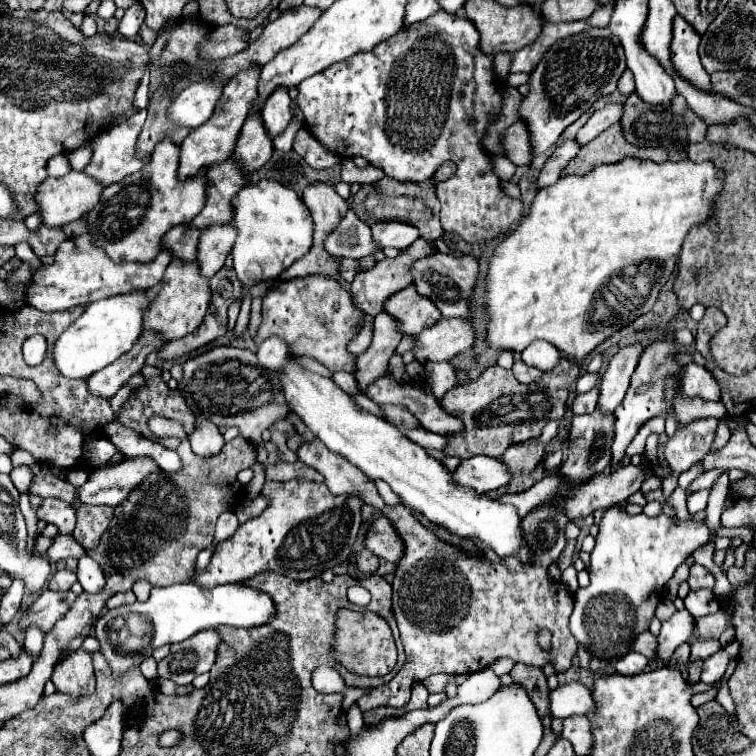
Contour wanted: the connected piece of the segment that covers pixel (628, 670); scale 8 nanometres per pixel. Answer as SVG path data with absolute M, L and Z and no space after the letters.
M629 651L623 659L619 659L619 661L615 663L615 669L617 669L619 673L625 673L625 675L637 675L637 673L645 671L647 663L649 663L647 657L643 657L643 655L637 653L637 651Z

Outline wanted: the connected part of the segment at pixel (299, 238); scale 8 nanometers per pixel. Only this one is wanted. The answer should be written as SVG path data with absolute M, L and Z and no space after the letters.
M261 179L257 185L243 187L233 199L235 227L239 229L237 243L231 249L235 273L245 287L241 313L235 325L235 337L243 337L251 313L251 287L263 281L277 281L285 269L309 253L313 247L313 221L303 199L289 187L271 179Z

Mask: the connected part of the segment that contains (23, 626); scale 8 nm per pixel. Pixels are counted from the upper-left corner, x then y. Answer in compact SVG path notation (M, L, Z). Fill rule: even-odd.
M43 591L29 609L21 611L19 629L25 633L31 625L39 627L41 631L49 631L71 607L75 601L73 591Z

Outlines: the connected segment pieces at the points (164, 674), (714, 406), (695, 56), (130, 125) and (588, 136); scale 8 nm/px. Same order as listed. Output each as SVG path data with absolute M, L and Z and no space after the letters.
M207 629L189 637L183 643L171 645L171 653L157 663L157 675L177 685L189 685L195 675L209 671L215 663L219 635L215 629Z
M677 391L673 407L679 417L679 425L685 425L687 421L701 419L701 417L715 417L715 419L725 417L725 407L719 401L713 403L713 401L701 401L701 399L687 399L681 395L681 391Z
M675 15L671 39L671 63L675 67L675 73L679 73L679 77L693 87L703 89L705 93L715 93L709 81L709 73L699 61L699 41L701 37L695 33L695 29L691 29L683 17Z
M143 109L137 113L137 117L131 117L131 121L125 121L117 127L111 127L111 129L107 129L107 133L101 133L99 137L95 137L95 141L91 141L91 147L93 147L91 163L83 171L89 173L91 177L95 177L97 181L101 181L103 185L111 185L115 181L123 181L123 177L127 177L129 173L143 169L151 161L151 157L149 155L139 157L135 147L137 147L137 139L141 135L145 117L147 117L147 111Z
M611 103L611 105L605 105L603 109L595 111L591 115L591 119L579 129L579 133L575 137L579 141L579 145L587 145L591 139L595 139L607 127L611 127L613 123L619 123L623 109L625 109L625 103Z

